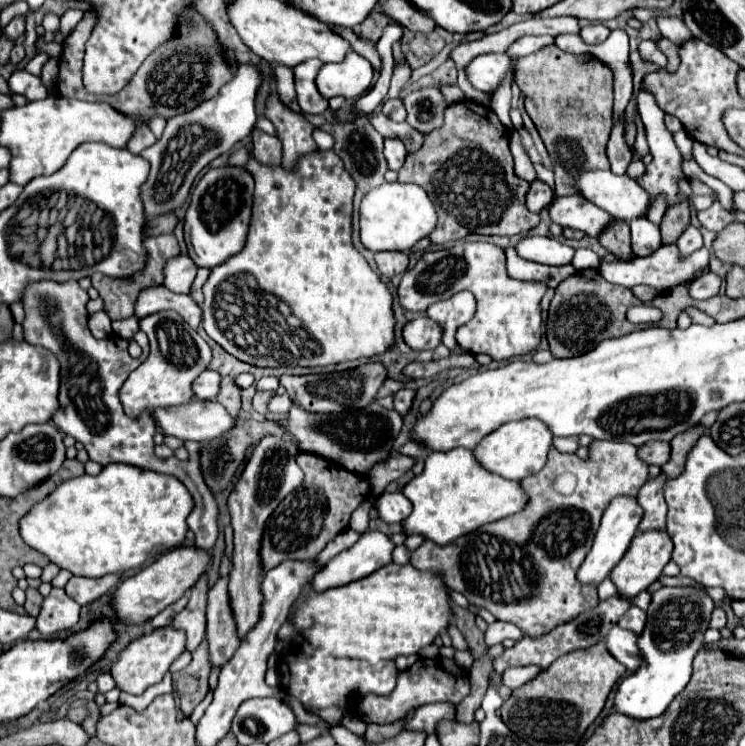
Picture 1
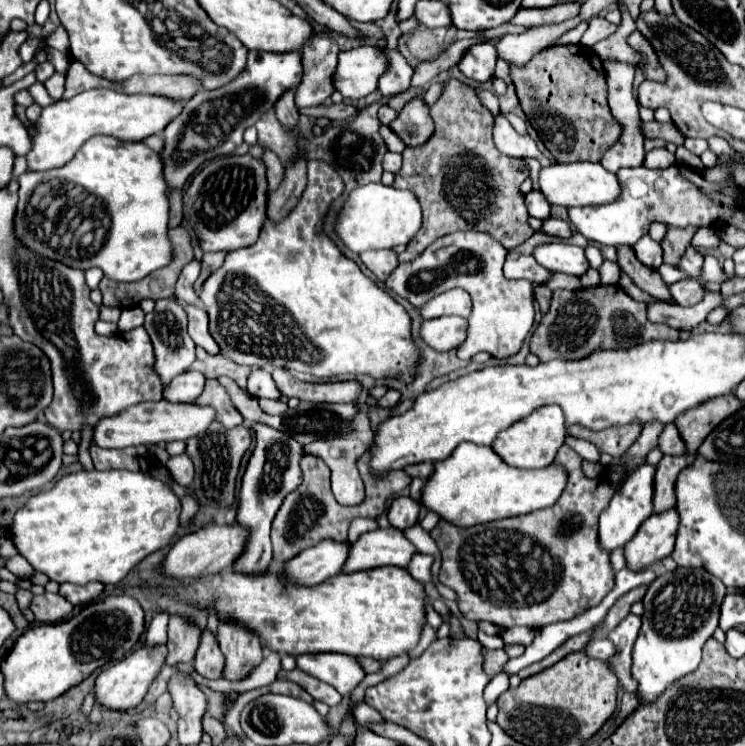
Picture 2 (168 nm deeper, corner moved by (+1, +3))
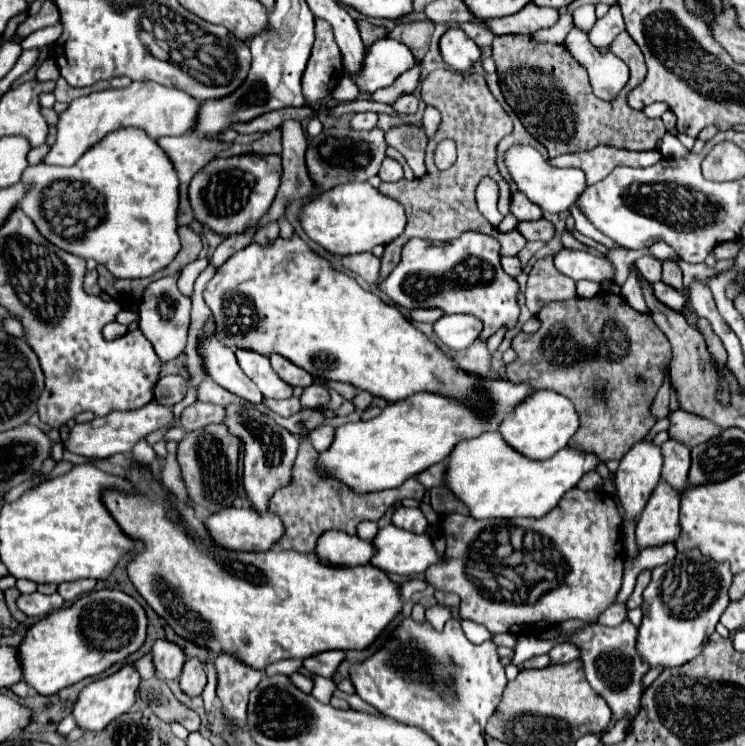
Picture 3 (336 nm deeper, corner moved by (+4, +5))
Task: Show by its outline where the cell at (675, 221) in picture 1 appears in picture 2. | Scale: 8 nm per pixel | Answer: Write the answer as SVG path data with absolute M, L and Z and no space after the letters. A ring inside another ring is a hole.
M668 228L664 240L662 240L662 250L664 250L664 262L670 266L680 266L680 258L684 256L684 250L690 246L690 240L694 236L694 228Z

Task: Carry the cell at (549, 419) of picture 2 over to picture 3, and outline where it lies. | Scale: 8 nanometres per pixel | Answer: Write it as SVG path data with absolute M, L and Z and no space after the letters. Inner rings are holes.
M539 390L529 400L525 400L525 404L521 404L521 408L517 408L517 412L513 412L513 416L505 420L505 424L501 424L499 432L503 440L519 454L531 460L547 460L555 452L567 446L577 426L579 426L579 418L569 398L565 398L555 390Z

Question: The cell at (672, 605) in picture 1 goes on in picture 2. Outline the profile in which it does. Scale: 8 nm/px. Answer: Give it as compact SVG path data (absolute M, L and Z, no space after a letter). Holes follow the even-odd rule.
M676 568L674 572L664 572L650 584L644 596L646 612L642 616L642 630L636 638L634 652L632 652L632 676L638 680L640 684L638 696L642 696L646 704L654 702L674 680L698 668L702 646L718 626L720 604L724 596L726 596L726 586L720 582L720 578L708 574L708 570L696 570L696 568Z

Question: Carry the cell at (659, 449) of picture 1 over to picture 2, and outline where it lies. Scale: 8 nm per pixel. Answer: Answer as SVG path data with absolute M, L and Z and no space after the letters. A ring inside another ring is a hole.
M676 424L664 428L664 432L660 434L658 446L660 446L660 450L662 450L664 454L670 454L670 456L680 456L680 454L686 452L684 440L680 438L680 432L676 430Z

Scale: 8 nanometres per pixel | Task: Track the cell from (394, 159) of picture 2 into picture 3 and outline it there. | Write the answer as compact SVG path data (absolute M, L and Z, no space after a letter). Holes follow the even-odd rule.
M385 158L385 160L383 160L383 166L381 166L381 170L379 170L377 176L379 176L383 182L401 180L401 178L403 178L403 168L401 168L401 164L399 164L397 160Z

